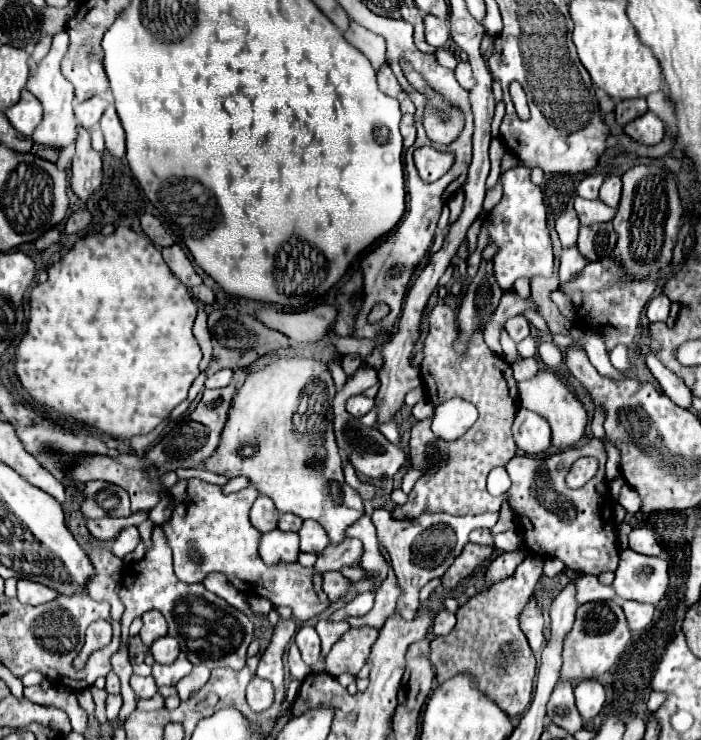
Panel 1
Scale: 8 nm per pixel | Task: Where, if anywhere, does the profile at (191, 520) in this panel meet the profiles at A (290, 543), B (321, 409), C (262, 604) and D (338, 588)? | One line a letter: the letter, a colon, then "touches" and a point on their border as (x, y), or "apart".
A: touches (266, 561)
B: touches (255, 488)
C: touches (263, 597)
D: touches (323, 588)

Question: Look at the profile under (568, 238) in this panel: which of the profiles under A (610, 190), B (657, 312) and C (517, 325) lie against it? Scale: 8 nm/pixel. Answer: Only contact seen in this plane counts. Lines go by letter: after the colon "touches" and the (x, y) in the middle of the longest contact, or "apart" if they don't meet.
A: apart
B: apart
C: apart

